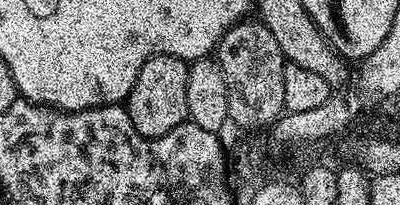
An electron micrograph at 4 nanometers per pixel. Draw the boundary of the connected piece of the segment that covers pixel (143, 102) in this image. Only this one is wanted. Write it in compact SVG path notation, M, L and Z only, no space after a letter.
M153 53L151 59L138 71L138 79L134 79L134 87L128 93L126 108L134 127L143 137L161 137L166 131L174 131L188 120L186 107L186 75L189 62L181 57Z

